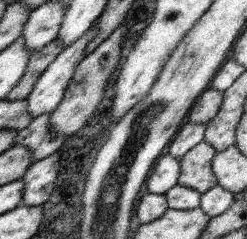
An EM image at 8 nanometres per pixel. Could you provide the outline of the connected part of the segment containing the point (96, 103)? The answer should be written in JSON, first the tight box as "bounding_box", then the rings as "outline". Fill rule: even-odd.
{"bounding_box":[50,24,129,138],"outline":[[[124,24],[119,25],[116,29],[107,40],[103,40],[91,54],[88,54],[79,63],[71,82],[66,86],[63,100],[51,112],[50,127],[52,131],[62,134],[64,138],[79,132],[87,120],[96,116],[100,112],[99,108],[102,108],[100,102],[103,100],[105,87],[109,84],[109,78],[117,73],[119,62],[121,62],[122,42],[125,41],[125,35],[129,32],[129,28]]]}

